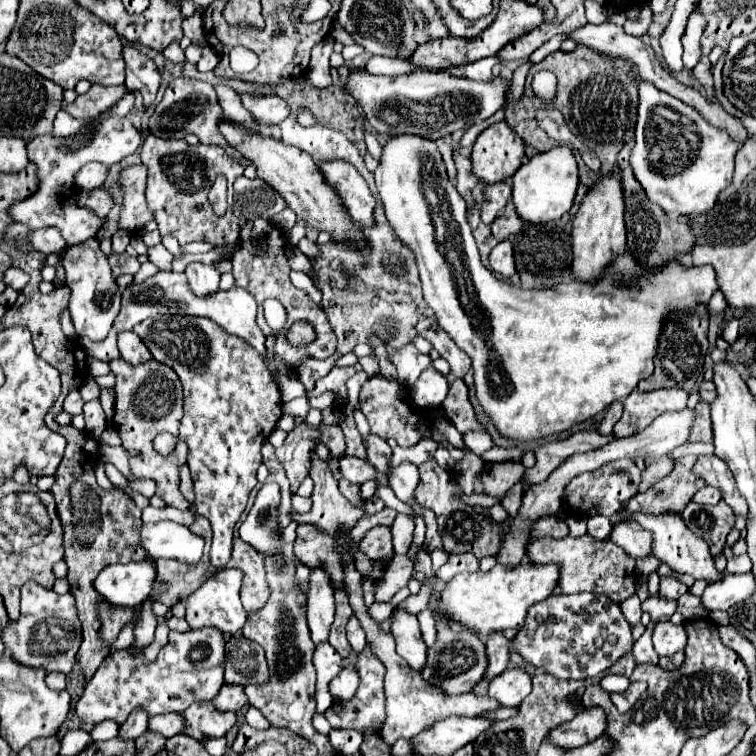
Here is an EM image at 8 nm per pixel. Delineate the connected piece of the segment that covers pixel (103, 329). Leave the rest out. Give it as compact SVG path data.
M87 239L81 245L67 247L61 263L65 267L67 285L71 287L69 313L77 335L85 335L91 341L103 341L113 327L113 319L121 311L121 289L115 283L105 253L99 249L99 239Z

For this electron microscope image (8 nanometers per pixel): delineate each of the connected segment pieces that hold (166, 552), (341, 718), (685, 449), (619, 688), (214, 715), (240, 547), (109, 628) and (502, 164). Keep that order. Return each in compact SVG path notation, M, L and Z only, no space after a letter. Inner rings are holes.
M173 521L143 523L139 535L141 545L151 559L169 557L191 565L199 563L199 559L203 557L203 539Z
M367 647L359 655L359 659L357 659L357 671L359 671L359 677L361 677L361 685L359 685L357 695L349 703L333 703L331 709L325 713L325 719L335 729L357 729L357 731L379 733L381 731L381 725L385 721L385 695L383 695L385 667L381 665L381 661Z
M696 442L696 443L685 443L673 451L671 451L672 457L674 459L678 459L687 454L694 454L694 455L711 455L714 453L714 445L713 443L703 443L703 442Z
M610 674L601 680L600 686L609 693L620 693L628 688L629 679L621 675Z
M193 703L193 707L183 713L183 719L183 733L195 741L225 737L225 733L235 725L235 713L221 713L213 703Z
M257 483L251 491L246 510L234 527L233 557L229 561L229 567L243 571L241 601L243 601L247 615L251 615L253 611L259 611L259 607L263 607L269 601L269 585L265 577L265 555L261 555L261 551L257 551L255 547L251 547L239 537L239 527L246 519L261 487L262 483Z
M103 603L99 609L99 615L101 615L99 635L105 643L111 645L117 639L123 625L133 617L133 607L109 607L107 603Z
M493 123L473 143L473 175L485 185L509 179L525 155L523 139L505 123Z

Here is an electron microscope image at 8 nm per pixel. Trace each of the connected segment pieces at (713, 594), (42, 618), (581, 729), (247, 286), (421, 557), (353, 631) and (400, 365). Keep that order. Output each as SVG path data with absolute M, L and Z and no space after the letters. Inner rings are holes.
M751 573L747 575L727 575L719 583L709 585L703 595L701 603L707 611L727 611L731 605L745 601L755 591L755 579Z
M33 581L21 587L21 617L9 623L3 631L5 651L9 651L21 665L43 667L47 671L71 673L75 655L81 645L81 621L71 593L57 595Z
M599 707L579 711L571 721L549 731L547 741L561 749L577 749L605 733L605 713Z
M255 219L255 221L249 221L241 233L239 233L239 239L235 243L235 251L233 251L233 257L231 257L231 263L233 263L233 277L235 277L235 285L249 291L255 299L257 299L257 305L259 305L259 317L257 317L257 323L259 327L263 329L265 335L273 335L271 327L267 325L265 317L263 317L263 301L273 297L277 299L285 311L287 311L287 321L285 321L285 329L281 329L279 333L275 333L275 353L277 357L287 363L289 369L297 369L299 363L307 357L313 357L313 359L327 359L335 353L335 347L337 347L337 337L329 325L329 319L325 315L323 309L319 309L311 297L303 291L303 289L297 289L291 285L289 281L289 273L291 273L291 267L289 267L289 261L287 261L287 255L285 255L285 245L287 241L283 239L283 231L277 229L271 221L267 219ZM297 319L309 319L315 329L317 329L317 339L305 347L305 349L291 349L291 345L287 343L285 339L285 331L289 329L289 325Z
M419 549L419 551L417 551L415 569L416 571L425 573L425 577L427 579L432 576L432 561L427 551L423 551L423 549Z
M353 615L353 617L349 617L349 621L347 621L347 639L349 639L349 643L351 643L351 647L353 647L353 651L355 651L355 653L361 653L361 651L365 649L363 629L361 629L359 619L357 619L355 615Z
M405 345L401 349L395 349L389 355L391 363L397 367L399 373L399 383L403 385L413 385L417 381L417 377L421 375L421 371L425 371L433 359L429 355L423 355L415 349L415 345Z

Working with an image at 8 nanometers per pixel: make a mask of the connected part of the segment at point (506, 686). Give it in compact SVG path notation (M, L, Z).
M507 669L489 685L489 697L497 699L501 707L519 707L531 693L531 677L523 669Z

